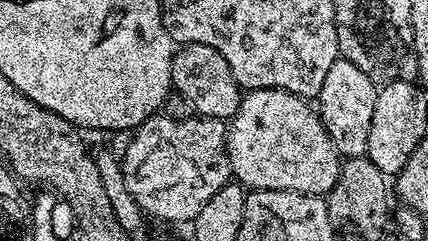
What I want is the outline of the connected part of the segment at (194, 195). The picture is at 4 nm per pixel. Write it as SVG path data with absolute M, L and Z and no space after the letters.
M164 113L151 115L129 136L126 156L120 159L120 170L132 197L147 216L167 219L170 223L189 224L204 205L225 183L231 182L230 158L226 148L227 124L221 119L170 119Z

